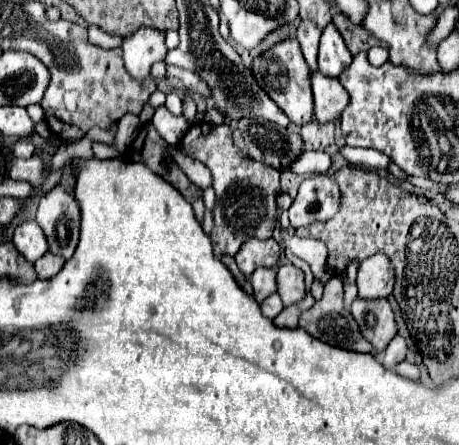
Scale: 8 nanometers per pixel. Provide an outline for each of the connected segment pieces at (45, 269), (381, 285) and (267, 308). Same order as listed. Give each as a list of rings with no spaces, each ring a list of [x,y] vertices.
[[[45,253],[39,261],[35,261],[35,271],[37,271],[39,279],[51,279],[63,269],[63,265],[65,265],[65,259],[61,255]]]
[[[373,255],[363,259],[357,273],[357,287],[361,299],[381,299],[393,293],[395,271],[387,255]]]
[[[275,293],[271,297],[267,297],[263,303],[261,303],[261,311],[265,317],[269,319],[275,319],[281,311],[283,311],[283,303],[281,303],[281,297]]]

